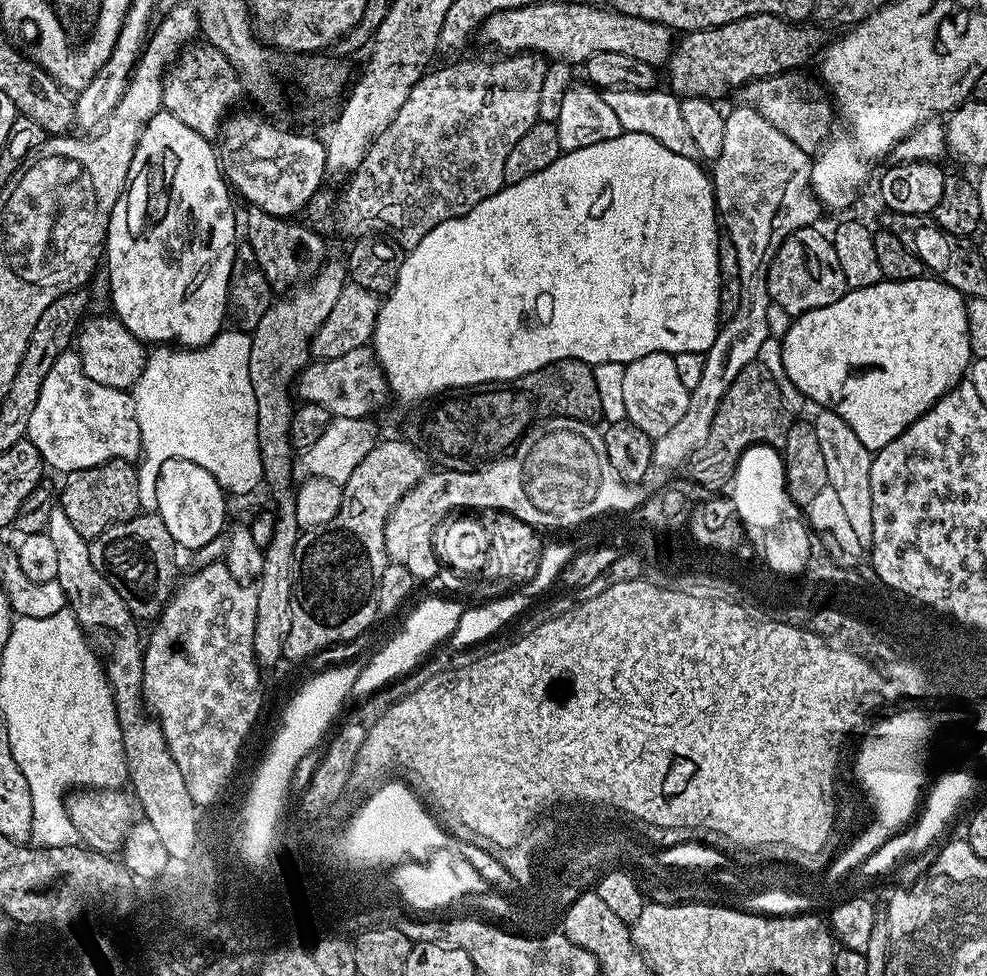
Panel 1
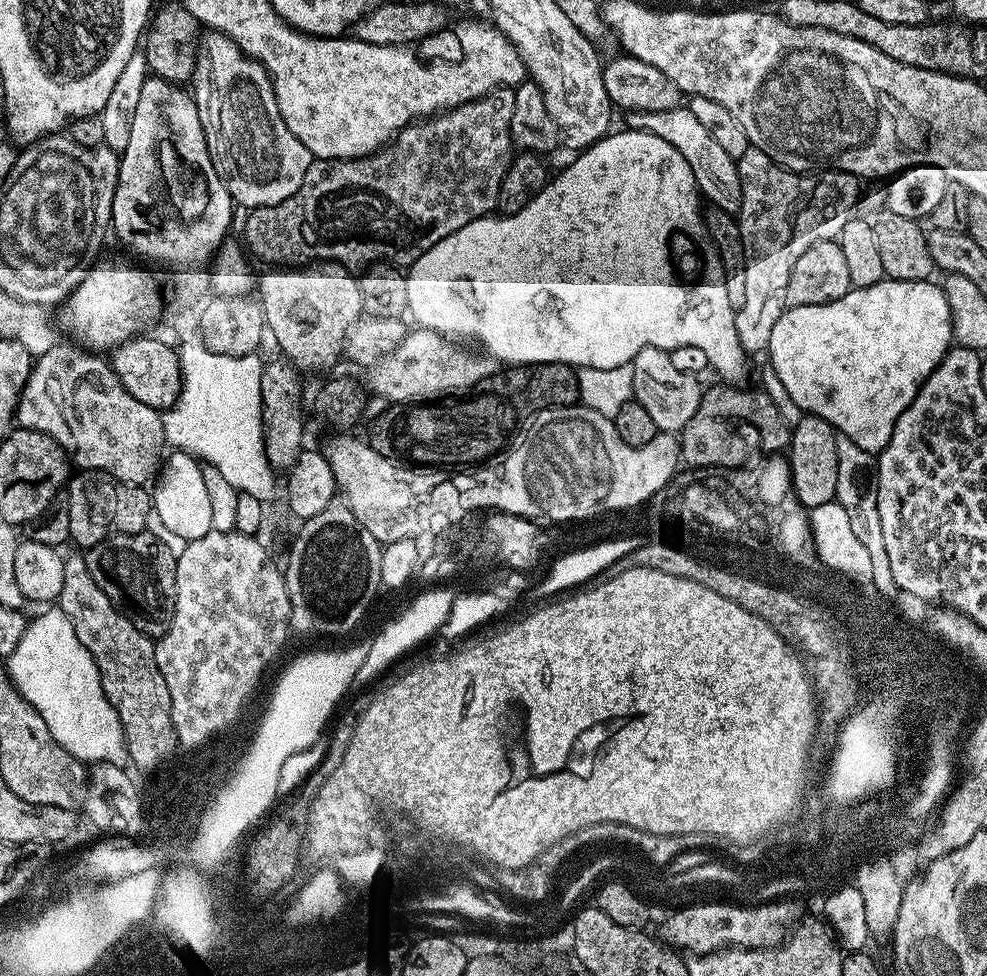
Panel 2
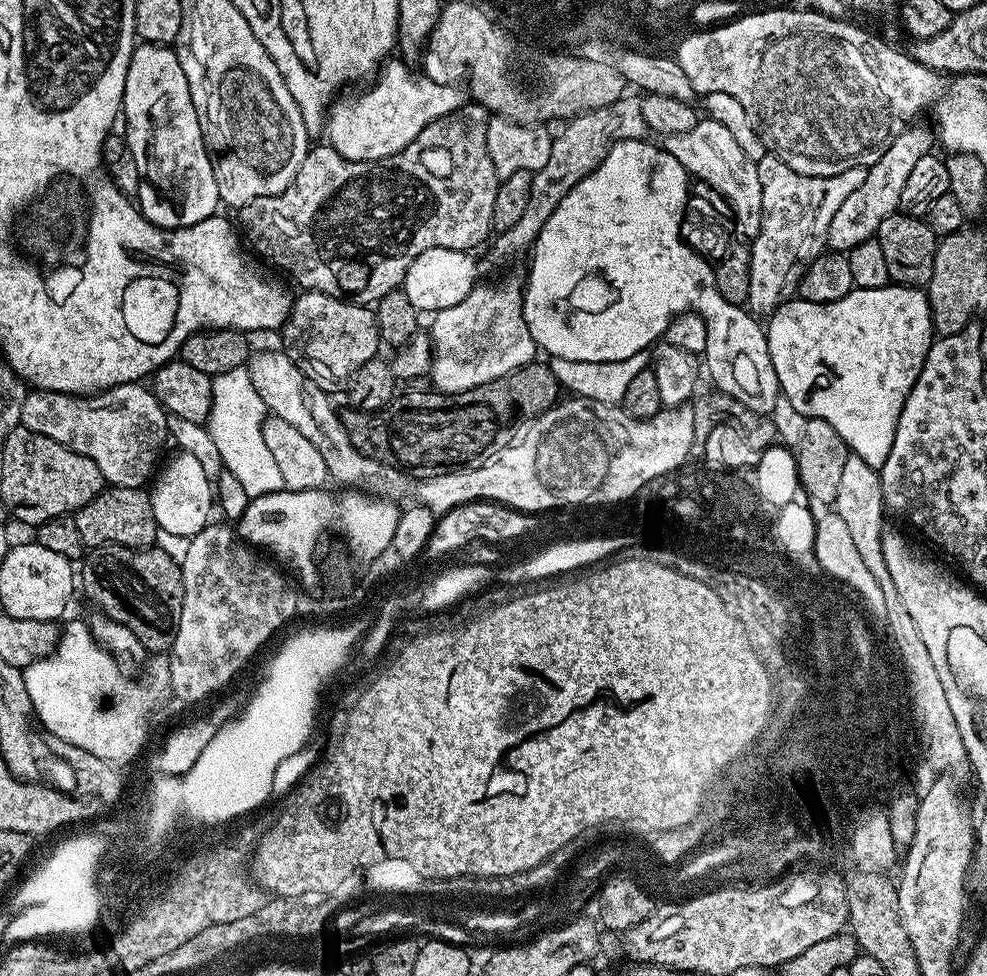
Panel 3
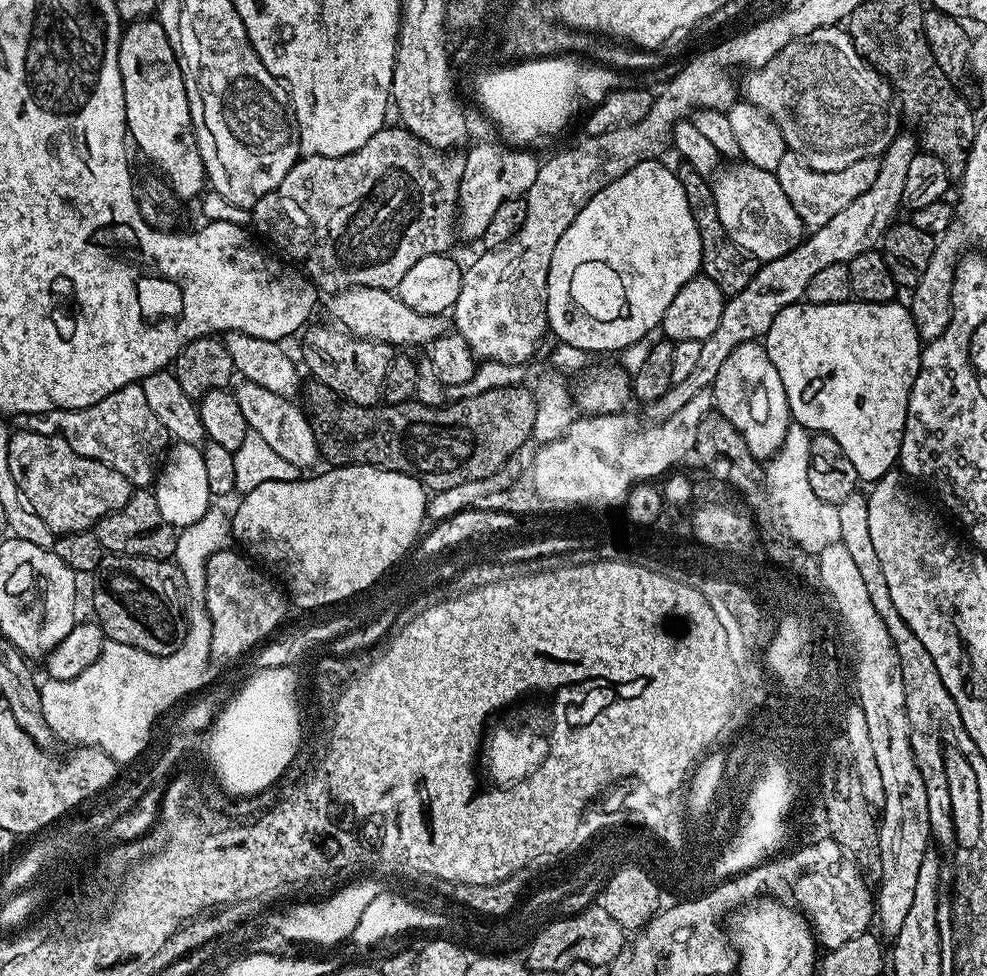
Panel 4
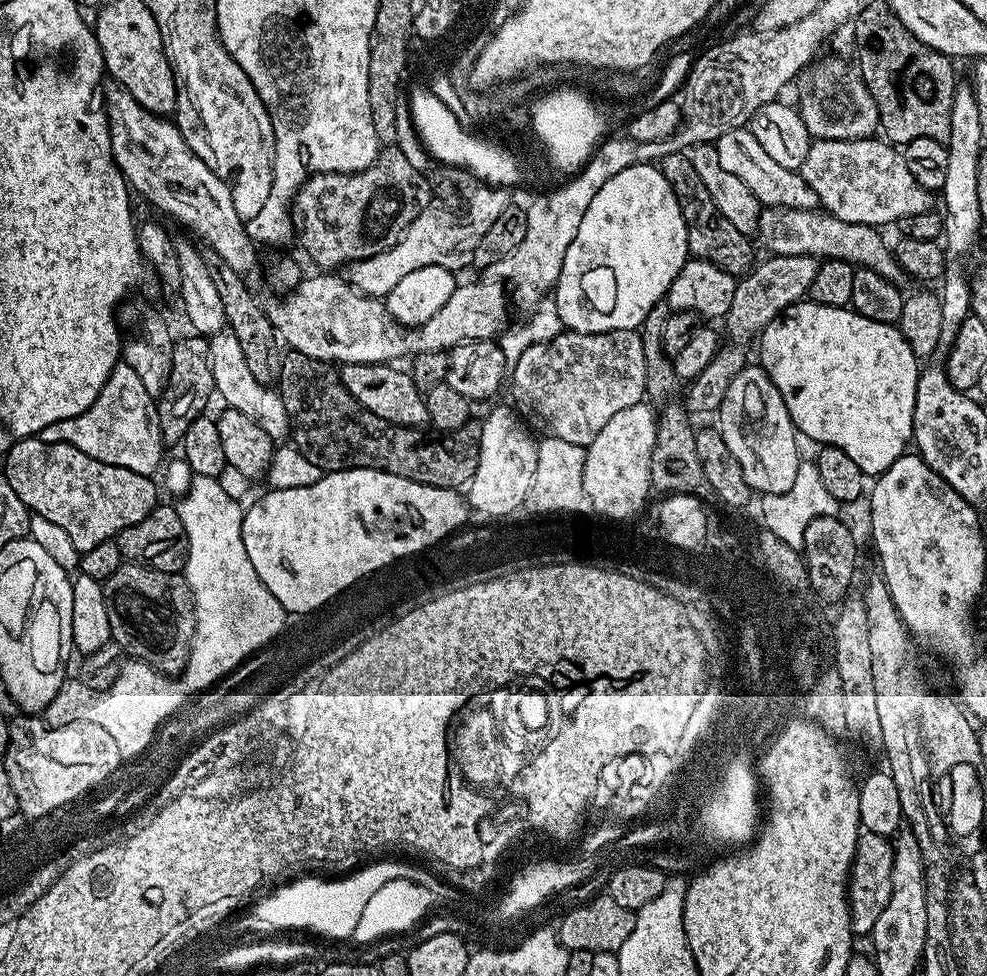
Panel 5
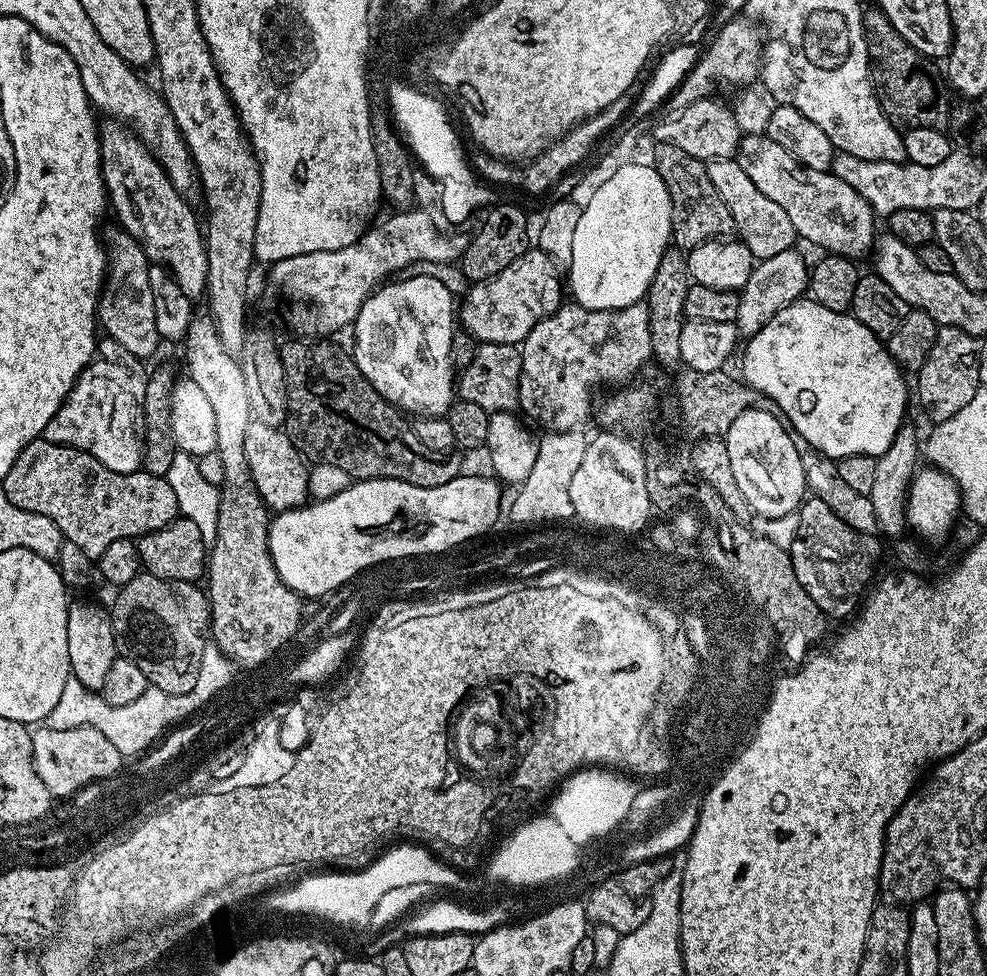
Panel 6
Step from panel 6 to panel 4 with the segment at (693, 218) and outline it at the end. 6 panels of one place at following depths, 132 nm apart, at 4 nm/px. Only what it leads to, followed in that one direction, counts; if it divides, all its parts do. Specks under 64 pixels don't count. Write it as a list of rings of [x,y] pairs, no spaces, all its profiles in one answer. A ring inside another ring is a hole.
[[[681,163],[679,167],[678,175],[682,182],[682,190],[686,190],[686,202],[690,206],[690,214],[698,226],[698,234],[702,242],[700,267],[703,275],[709,276],[718,286],[718,290],[724,292],[725,297],[734,296],[742,290],[746,290],[746,286],[750,286],[750,278],[754,278],[754,274],[761,266],[761,261],[743,252],[727,236],[722,222],[719,221],[718,206],[715,205],[713,185],[690,165]]]

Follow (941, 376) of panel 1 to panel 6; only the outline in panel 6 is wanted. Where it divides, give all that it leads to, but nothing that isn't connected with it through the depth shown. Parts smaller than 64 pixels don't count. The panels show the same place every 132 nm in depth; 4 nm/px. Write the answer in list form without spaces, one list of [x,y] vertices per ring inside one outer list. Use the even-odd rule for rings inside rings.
[[[801,298],[795,300],[790,306],[778,310],[778,314],[774,314],[774,318],[770,318],[770,322],[766,322],[762,326],[762,330],[758,330],[758,334],[751,336],[747,344],[748,349],[744,352],[744,374],[742,374],[744,384],[759,392],[765,401],[773,400],[777,404],[775,407],[778,409],[779,415],[787,421],[791,431],[806,438],[806,441],[810,442],[822,455],[829,456],[834,461],[846,458],[850,454],[879,457],[890,448],[895,434],[899,432],[905,421],[904,410],[908,406],[908,396],[910,400],[910,384],[909,381],[908,384],[904,381],[905,373],[894,362],[894,358],[890,358],[885,341],[870,330],[866,330],[866,326],[862,326],[862,322],[858,322],[848,312],[826,310],[826,306],[818,306],[818,302],[814,302],[811,298]]]

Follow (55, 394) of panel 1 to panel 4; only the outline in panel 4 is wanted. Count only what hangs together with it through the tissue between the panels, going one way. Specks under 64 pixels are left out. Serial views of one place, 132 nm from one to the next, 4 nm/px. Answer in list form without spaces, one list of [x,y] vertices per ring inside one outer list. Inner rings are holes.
[[[139,383],[113,390],[102,402],[73,412],[43,412],[27,417],[27,431],[61,436],[78,454],[94,458],[125,476],[137,489],[144,490],[155,481],[162,457],[170,444],[168,432],[146,403]]]

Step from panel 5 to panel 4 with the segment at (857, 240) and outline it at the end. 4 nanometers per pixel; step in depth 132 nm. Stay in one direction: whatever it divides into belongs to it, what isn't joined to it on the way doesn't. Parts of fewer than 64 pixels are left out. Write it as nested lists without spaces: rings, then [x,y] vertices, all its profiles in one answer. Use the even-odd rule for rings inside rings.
[[[740,160],[728,166],[713,179],[712,185],[719,221],[731,241],[761,262],[782,258],[782,254],[797,248],[806,229],[798,210],[794,210],[790,198],[786,198],[786,190],[782,190],[776,173]]]

